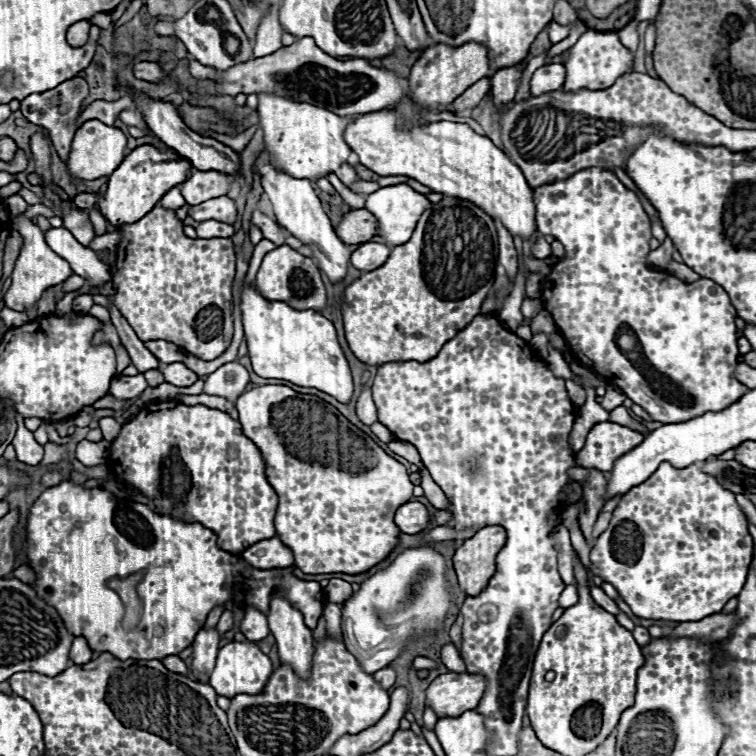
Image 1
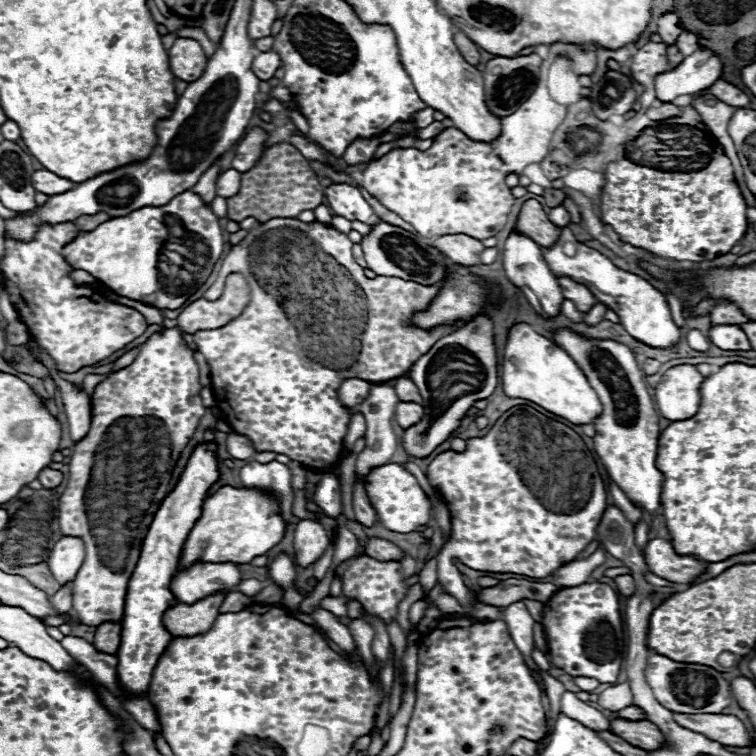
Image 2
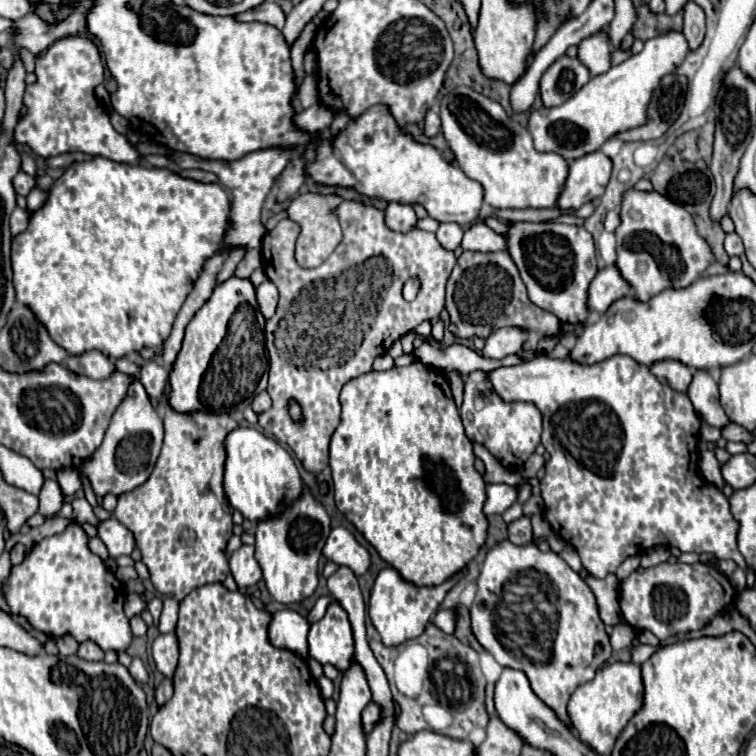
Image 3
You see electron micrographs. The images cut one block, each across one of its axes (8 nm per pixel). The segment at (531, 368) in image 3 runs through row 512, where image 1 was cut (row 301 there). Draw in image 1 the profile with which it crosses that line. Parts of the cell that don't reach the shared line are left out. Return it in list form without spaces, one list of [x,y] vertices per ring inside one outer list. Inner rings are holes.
[[[582,170],[580,174],[574,174],[572,178],[564,180],[564,182],[554,182],[554,184],[546,184],[540,188],[534,188],[534,202],[536,202],[536,222],[538,222],[538,232],[540,234],[550,234],[556,240],[560,240],[566,248],[566,256],[552,268],[550,276],[544,280],[542,284],[542,300],[544,300],[544,308],[550,308],[550,314],[556,322],[556,326],[562,330],[568,346],[572,348],[572,352],[590,368],[594,368],[594,372],[598,372],[600,376],[604,376],[604,380],[616,388],[620,388],[634,404],[642,406],[644,412],[654,420],[654,422],[688,422],[692,418],[698,418],[700,414],[706,412],[720,412],[726,410],[728,406],[732,406],[734,402],[738,402],[748,388],[740,382],[736,382],[732,370],[738,364],[738,344],[736,344],[736,308],[732,306],[728,294],[724,292],[722,286],[718,286],[714,280],[710,278],[700,278],[692,284],[686,284],[666,272],[656,272],[646,264],[646,254],[650,252],[648,240],[652,238],[650,234],[650,218],[644,212],[640,198],[636,196],[636,192],[628,190],[612,172],[608,170]]]

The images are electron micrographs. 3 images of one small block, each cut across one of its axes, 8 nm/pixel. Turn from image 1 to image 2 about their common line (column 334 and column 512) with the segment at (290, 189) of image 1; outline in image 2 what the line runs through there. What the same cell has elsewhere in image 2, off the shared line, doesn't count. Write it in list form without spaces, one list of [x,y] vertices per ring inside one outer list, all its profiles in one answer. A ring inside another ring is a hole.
[[[512,232],[506,240],[506,244],[502,246],[502,260],[504,260],[506,276],[510,278],[512,284],[516,284],[524,292],[524,296],[526,296],[528,304],[534,308],[534,312],[538,316],[542,316],[544,320],[558,316],[560,306],[564,302],[564,296],[562,296],[562,290],[560,290],[556,276],[550,272],[550,268],[546,266],[544,258],[542,258],[540,246],[536,242],[532,242],[530,238]]]

